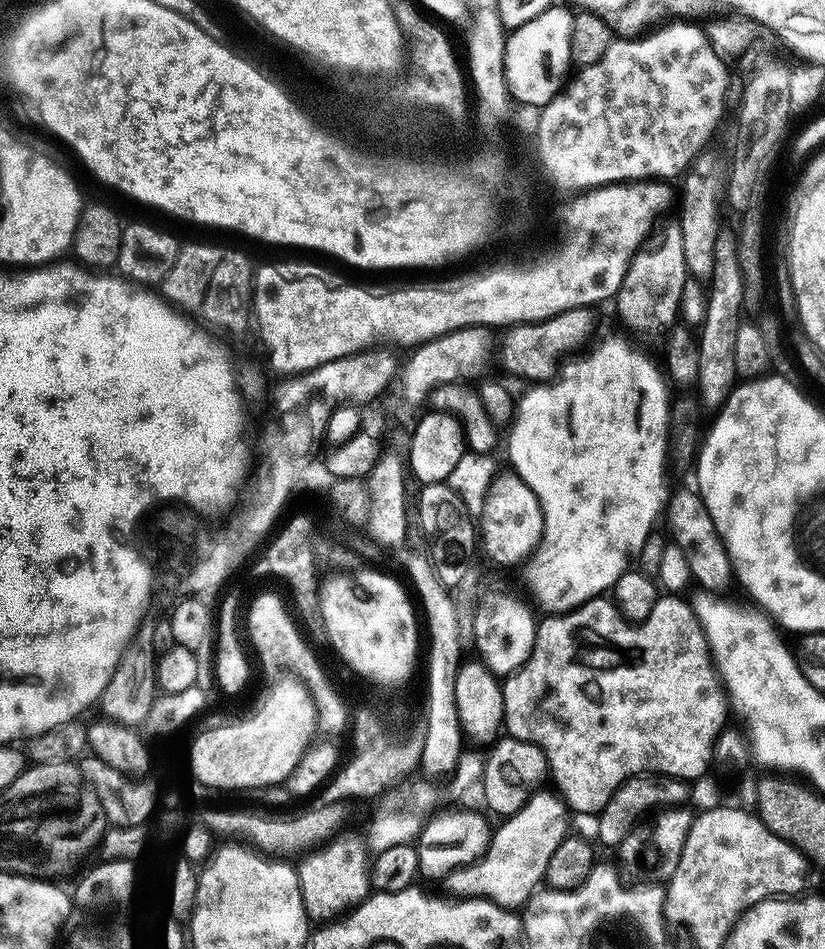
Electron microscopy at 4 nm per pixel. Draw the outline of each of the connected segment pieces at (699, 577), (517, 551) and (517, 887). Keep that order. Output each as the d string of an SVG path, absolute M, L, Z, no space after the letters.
M695 491L680 492L671 497L670 503L666 509L666 521L672 527L671 539L681 548L681 554L685 562L688 564L688 571L691 579L697 580L701 584L701 589L707 590L712 594L720 594L720 591L727 586L728 583L733 583L734 573L732 570L732 561L728 559L728 551L724 549L724 541L721 540L718 530L714 526L714 522L710 518L710 514L706 510L706 506L700 501L699 495Z
M496 476L483 493L482 519L478 528L482 533L482 552L496 564L516 564L535 553L544 534L542 502L519 476Z
M537 790L533 792L532 797L513 816L507 817L501 823L504 825L500 829L497 827L491 833L488 848L480 859L474 861L472 864L456 868L447 875L446 883L456 891L453 893L463 894L468 898L493 900L496 904L501 904L504 908L513 910L527 905L537 889L545 883L547 867L550 863L550 858L554 855L554 850L558 849L559 843L570 832L570 828L568 828L568 815L570 815L568 805L564 803L563 799L555 791L552 791L553 793L544 791Z

